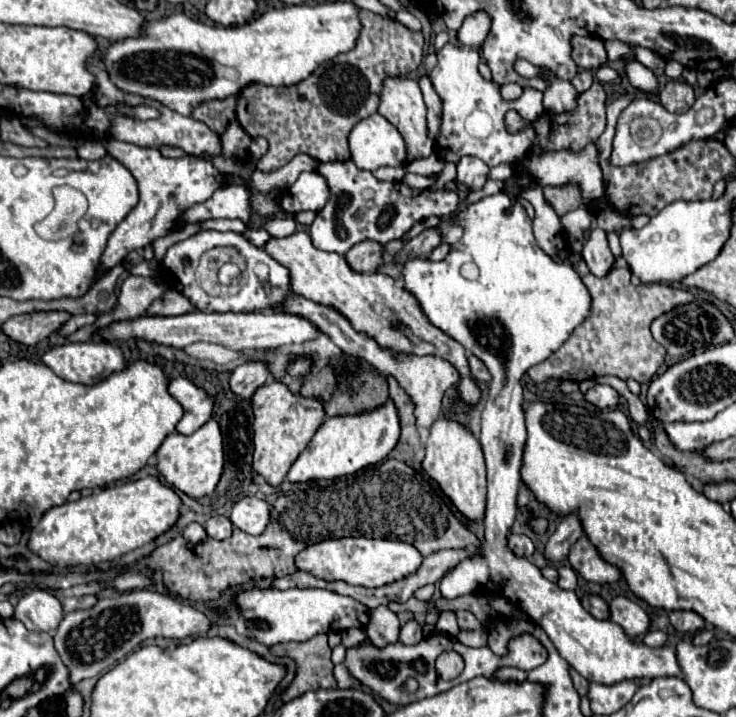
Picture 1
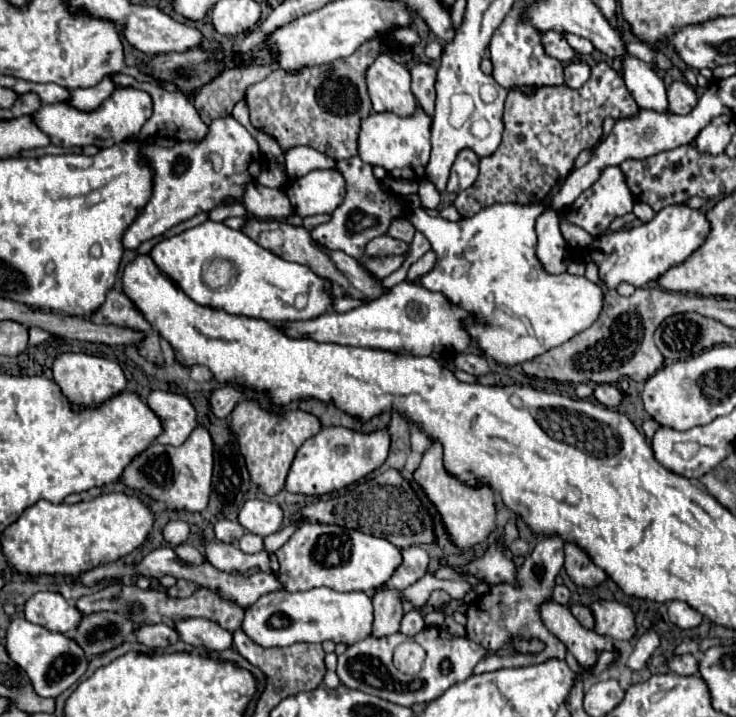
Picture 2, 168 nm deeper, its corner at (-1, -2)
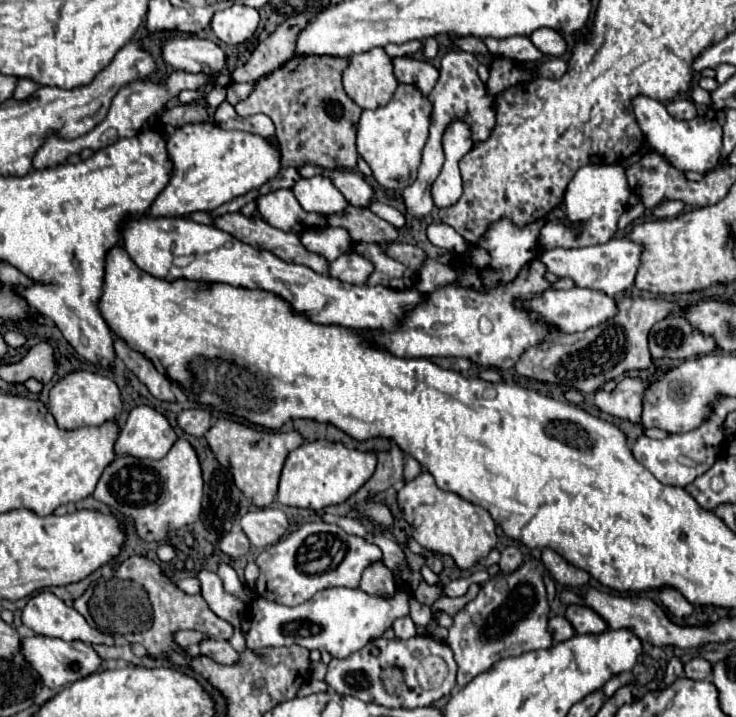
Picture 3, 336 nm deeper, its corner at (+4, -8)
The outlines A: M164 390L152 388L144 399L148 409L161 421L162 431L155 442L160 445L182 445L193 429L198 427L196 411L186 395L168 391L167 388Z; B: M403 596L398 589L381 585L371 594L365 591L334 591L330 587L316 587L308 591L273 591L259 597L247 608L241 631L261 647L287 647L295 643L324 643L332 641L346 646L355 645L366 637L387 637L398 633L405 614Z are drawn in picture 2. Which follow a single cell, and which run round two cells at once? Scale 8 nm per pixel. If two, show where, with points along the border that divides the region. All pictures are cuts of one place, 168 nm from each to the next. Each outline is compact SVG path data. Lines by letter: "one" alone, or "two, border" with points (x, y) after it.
A: one
B: two, border (371, 594), (370, 598), (373, 608), (372, 635)

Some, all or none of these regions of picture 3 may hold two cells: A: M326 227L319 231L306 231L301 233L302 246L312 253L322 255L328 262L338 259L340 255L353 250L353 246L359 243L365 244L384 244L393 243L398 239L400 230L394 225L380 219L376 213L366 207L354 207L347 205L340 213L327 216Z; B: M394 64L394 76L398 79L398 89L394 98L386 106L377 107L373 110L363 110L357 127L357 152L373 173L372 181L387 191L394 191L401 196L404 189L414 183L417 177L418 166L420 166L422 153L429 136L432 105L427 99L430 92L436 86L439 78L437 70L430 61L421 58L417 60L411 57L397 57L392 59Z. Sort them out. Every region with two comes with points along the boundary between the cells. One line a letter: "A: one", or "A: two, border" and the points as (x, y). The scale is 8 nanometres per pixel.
A: two, border (327, 226), (343, 226), (354, 244)
B: two, border (399, 84), (413, 84), (426, 98)

